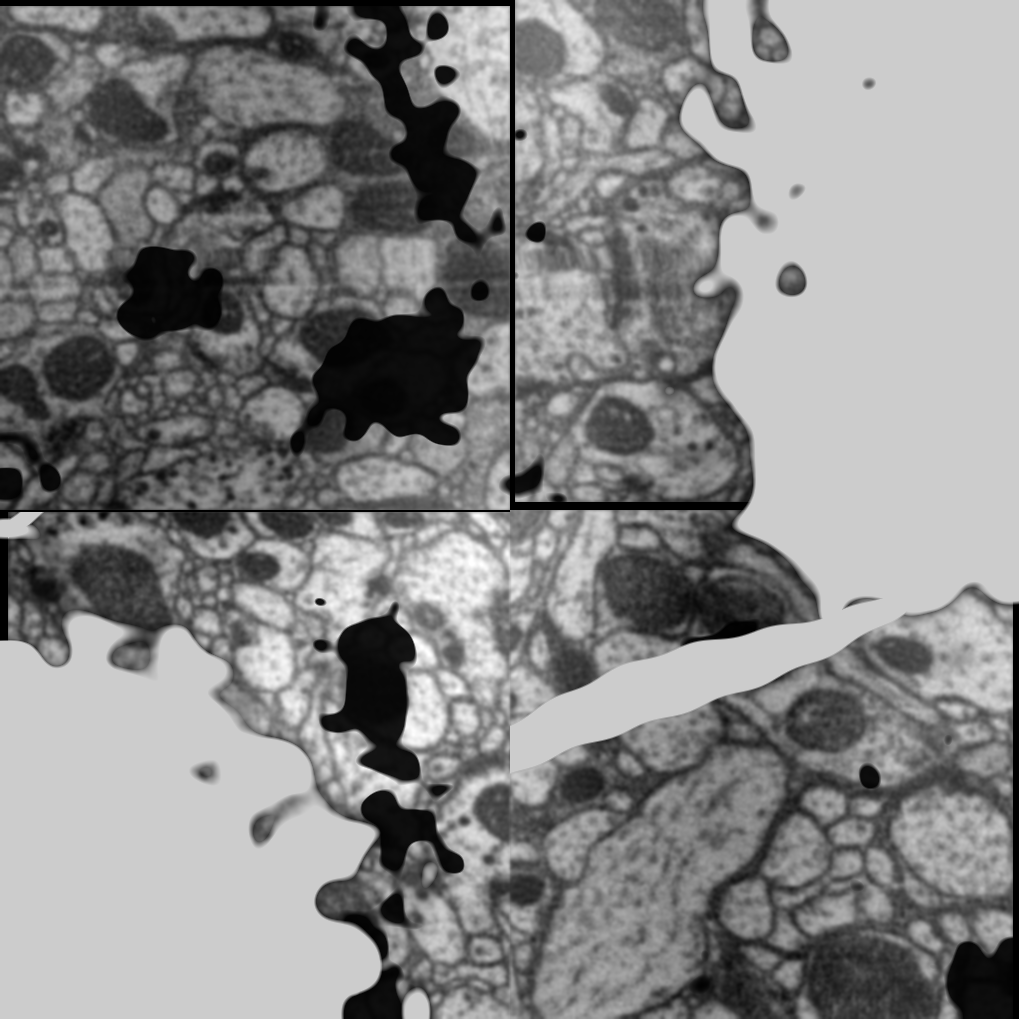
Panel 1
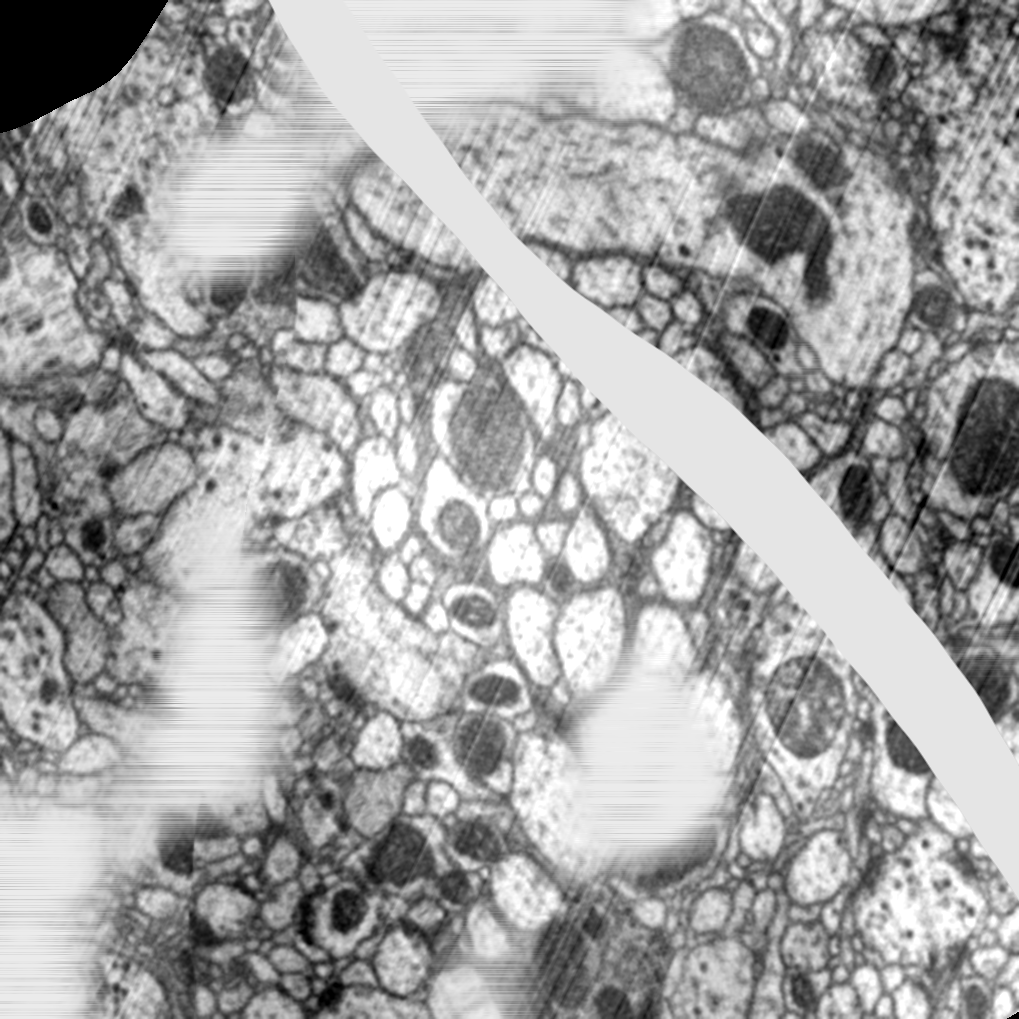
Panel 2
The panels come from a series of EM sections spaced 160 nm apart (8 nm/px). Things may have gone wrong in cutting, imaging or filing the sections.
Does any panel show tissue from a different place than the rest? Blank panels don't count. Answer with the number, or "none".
none

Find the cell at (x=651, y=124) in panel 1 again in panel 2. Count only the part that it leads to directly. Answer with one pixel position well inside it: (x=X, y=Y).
(x=130, y=156)

